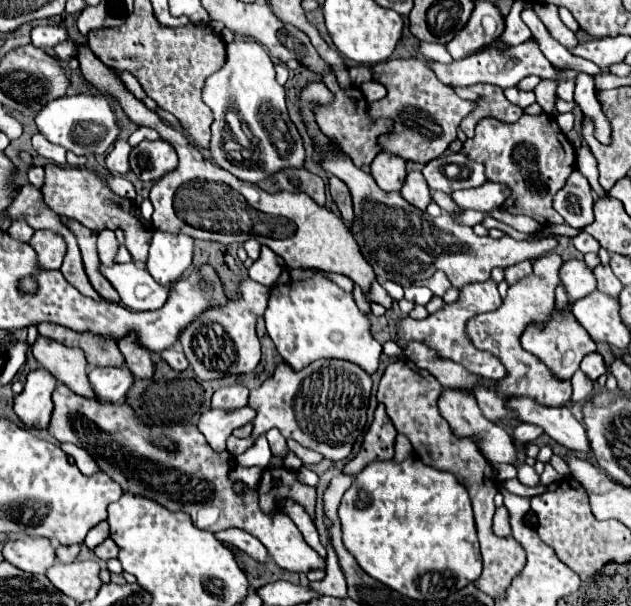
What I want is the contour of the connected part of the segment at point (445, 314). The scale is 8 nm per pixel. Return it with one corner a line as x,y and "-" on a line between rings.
493,279
489,281
483,281
483,283
469,283
469,285
463,285
459,289
459,297
455,303
451,305
445,305
443,309
439,309
437,313
429,315
427,319
423,321
415,321
411,317
399,321
399,343
405,345
405,341
425,341
431,349
435,349
437,353
441,353
441,357
445,359
451,359
455,363
461,363
465,365
469,371
477,373
477,375
483,375
483,377
489,377
489,379
503,379
507,375
503,363
499,361
499,357
495,357
493,353
487,353
487,351
481,351
477,349
471,339
467,337
467,321
479,313
485,313
485,311
495,311
497,307
501,305
501,297
499,297
499,291
497,291
497,283

